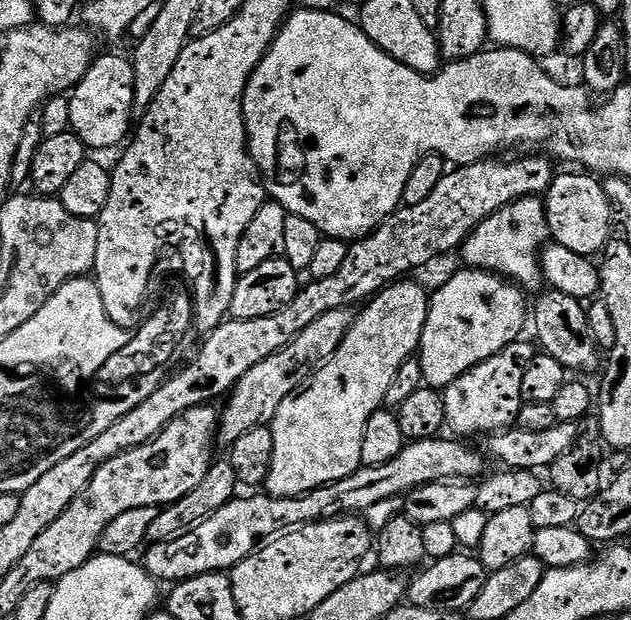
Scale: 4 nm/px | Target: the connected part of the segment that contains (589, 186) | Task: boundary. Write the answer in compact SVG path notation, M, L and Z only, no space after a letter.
M560 172L556 176L554 183L547 188L545 194L547 232L554 244L569 247L569 251L577 251L577 255L594 258L596 255L602 254L604 247L607 246L607 240L611 238L611 208L602 184L594 176L588 175L586 172L575 172L579 173Z

